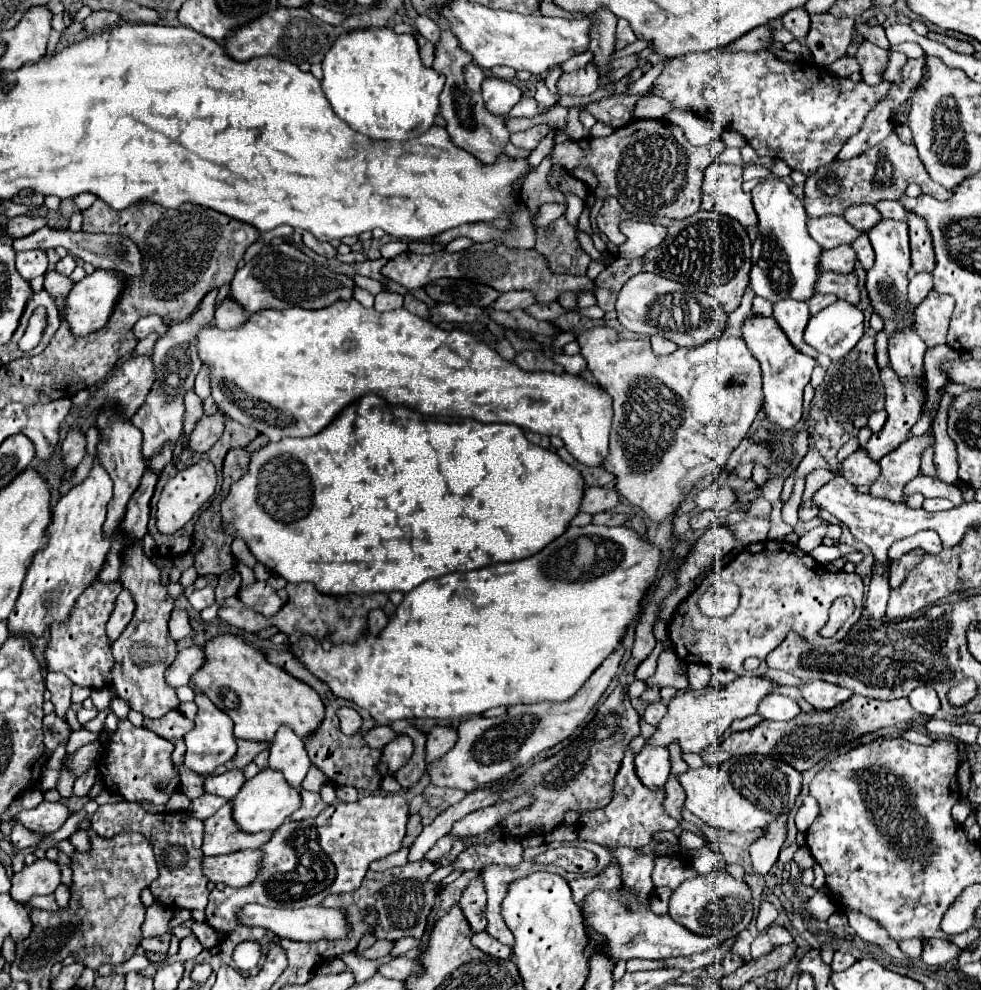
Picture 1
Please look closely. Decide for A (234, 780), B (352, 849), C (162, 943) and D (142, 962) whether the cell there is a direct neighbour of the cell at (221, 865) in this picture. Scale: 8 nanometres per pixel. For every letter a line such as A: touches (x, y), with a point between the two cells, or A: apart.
A: apart
B: touches (255, 878)
C: apart
D: apart

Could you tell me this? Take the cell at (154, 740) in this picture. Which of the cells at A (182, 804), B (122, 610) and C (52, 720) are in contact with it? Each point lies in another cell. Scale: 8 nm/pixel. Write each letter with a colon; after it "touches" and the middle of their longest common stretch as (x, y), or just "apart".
A: touches (171, 795)
B: apart
C: apart

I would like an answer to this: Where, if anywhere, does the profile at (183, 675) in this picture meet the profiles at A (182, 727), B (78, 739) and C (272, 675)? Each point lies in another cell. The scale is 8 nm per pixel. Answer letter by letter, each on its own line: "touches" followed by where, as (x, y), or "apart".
A: apart
B: apart
C: touches (203, 662)

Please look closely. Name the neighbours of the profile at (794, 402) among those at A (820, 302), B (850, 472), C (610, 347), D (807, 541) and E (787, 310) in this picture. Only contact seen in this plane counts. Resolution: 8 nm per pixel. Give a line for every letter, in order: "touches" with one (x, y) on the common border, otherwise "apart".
A: apart
B: apart
C: touches (761, 369)
D: apart
E: touches (790, 341)

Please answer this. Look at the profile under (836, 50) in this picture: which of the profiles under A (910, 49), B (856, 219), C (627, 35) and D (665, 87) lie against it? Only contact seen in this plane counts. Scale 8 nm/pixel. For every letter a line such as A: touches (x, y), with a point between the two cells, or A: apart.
A: apart
B: apart
C: apart
D: touches (818, 63)

